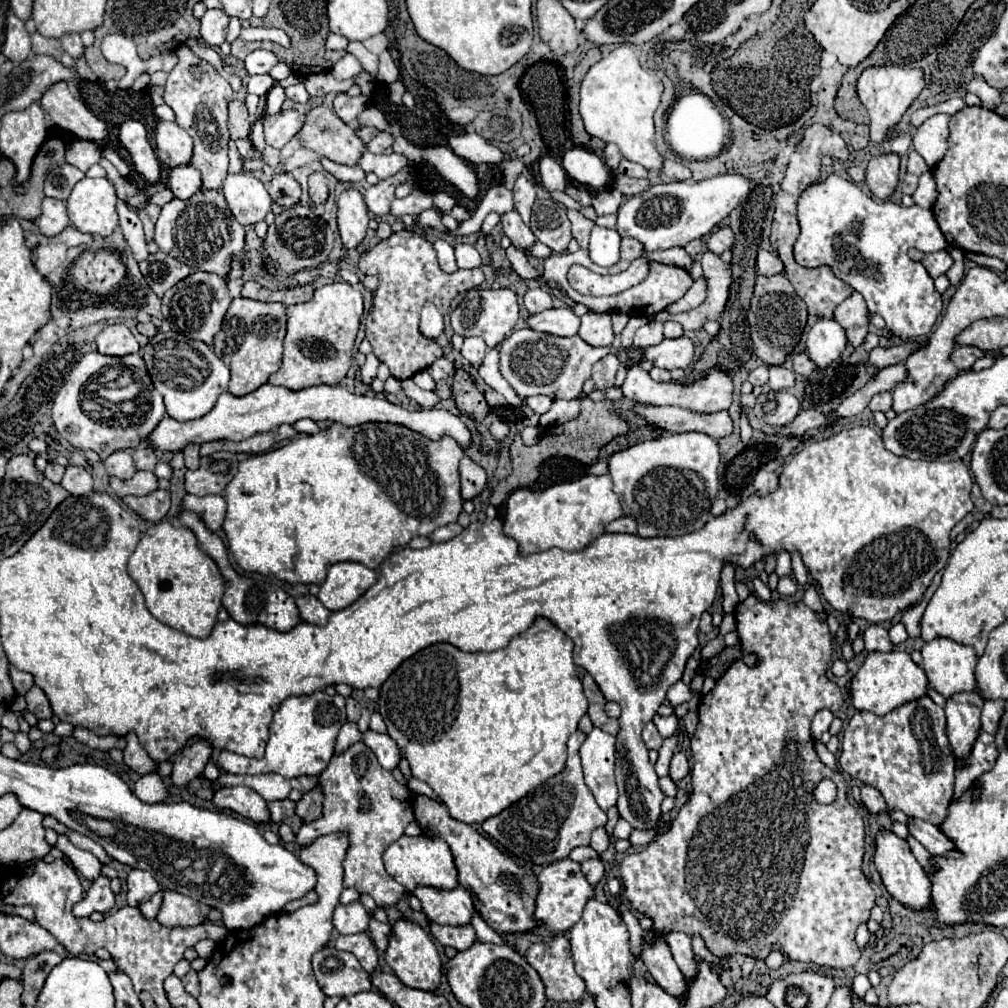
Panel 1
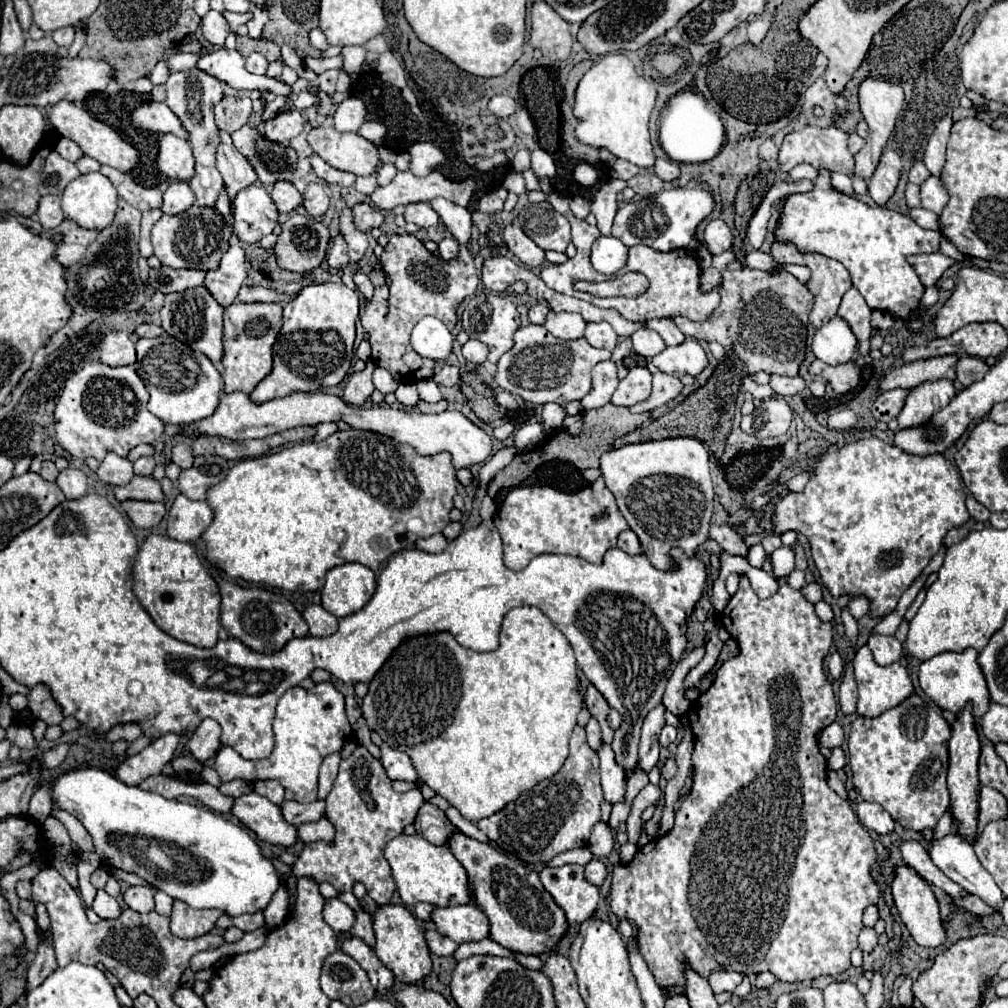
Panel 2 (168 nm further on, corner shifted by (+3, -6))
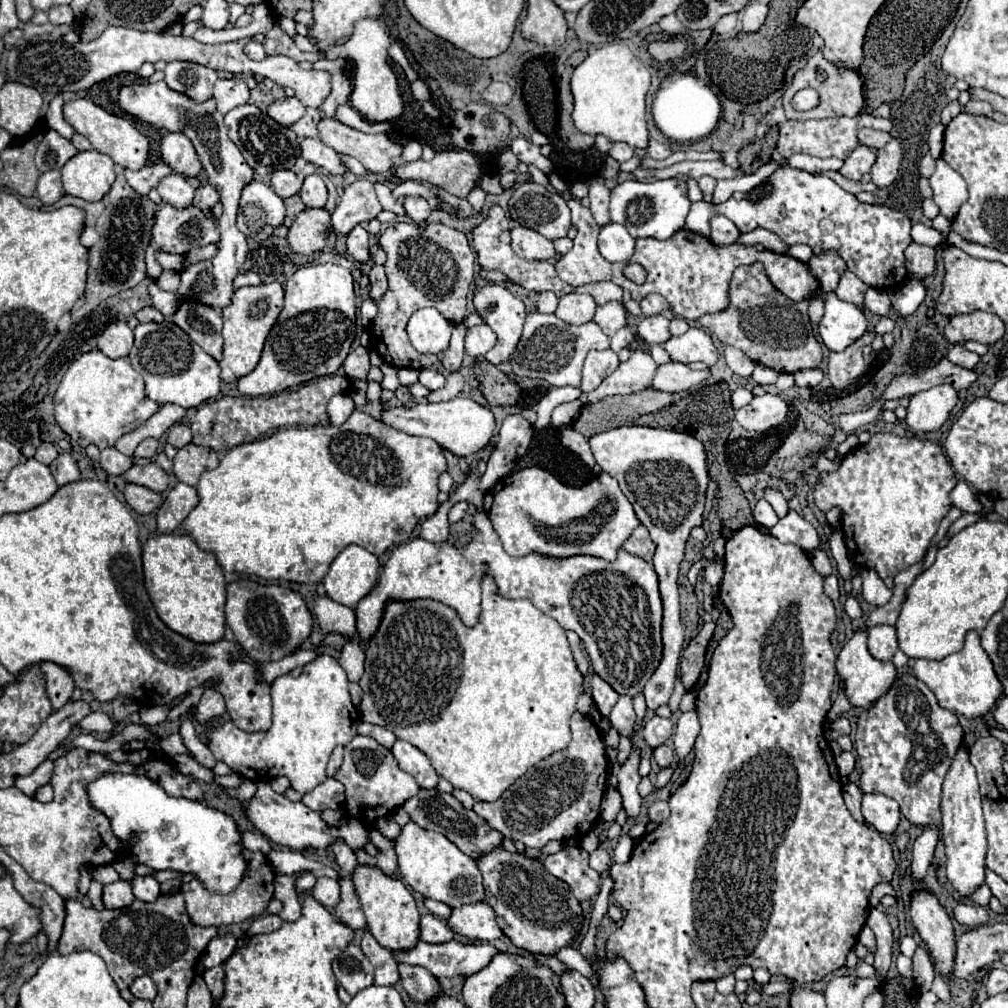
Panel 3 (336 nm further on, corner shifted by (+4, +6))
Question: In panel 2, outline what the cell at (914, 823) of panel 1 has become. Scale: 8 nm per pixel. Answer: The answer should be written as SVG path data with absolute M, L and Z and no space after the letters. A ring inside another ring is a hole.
M949 833L947 837L939 839L939 841L931 841L931 849L929 849L929 855L933 859L933 863L949 877L953 879L955 883L959 883L965 891L969 891L971 895L977 895L981 897L987 905L991 905L995 911L1001 911L1003 907L1003 893L1001 889L997 887L997 883L993 881L993 877L989 875L989 871L983 869L983 865L979 863L979 859L975 857L975 851L973 851L973 845L963 841L957 833Z

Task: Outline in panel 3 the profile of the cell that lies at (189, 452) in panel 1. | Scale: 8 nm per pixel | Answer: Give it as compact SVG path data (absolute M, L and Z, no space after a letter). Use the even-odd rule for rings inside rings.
M176 423L176 425L172 425L172 427L168 429L168 433L166 433L166 441L168 441L170 445L174 445L176 449L186 447L186 445L192 441L190 427L184 425L184 423Z

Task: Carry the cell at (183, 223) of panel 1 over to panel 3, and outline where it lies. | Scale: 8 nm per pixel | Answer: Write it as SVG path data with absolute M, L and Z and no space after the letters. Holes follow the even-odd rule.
M164 205L156 211L152 241L166 253L182 255L194 247L218 243L218 221L210 211L202 211L196 205L184 209Z

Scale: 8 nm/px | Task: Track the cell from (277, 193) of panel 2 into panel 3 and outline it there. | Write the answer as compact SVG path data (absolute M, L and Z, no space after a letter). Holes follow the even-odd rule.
M280 169L280 171L274 171L272 173L272 181L270 181L272 189L276 191L278 197L286 199L286 197L292 197L300 191L302 187L302 181L296 177L294 171L288 171L288 169Z

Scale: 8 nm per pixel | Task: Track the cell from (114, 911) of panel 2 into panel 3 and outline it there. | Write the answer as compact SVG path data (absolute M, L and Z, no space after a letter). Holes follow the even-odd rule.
M116 881L116 883L104 885L102 901L104 901L106 909L122 909L134 901L134 895L126 881Z

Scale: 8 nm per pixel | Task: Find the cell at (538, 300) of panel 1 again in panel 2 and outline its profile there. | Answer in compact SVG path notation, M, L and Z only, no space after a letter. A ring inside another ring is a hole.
M535 303L529 307L529 319L531 323L545 323L545 317L549 313L547 303Z

